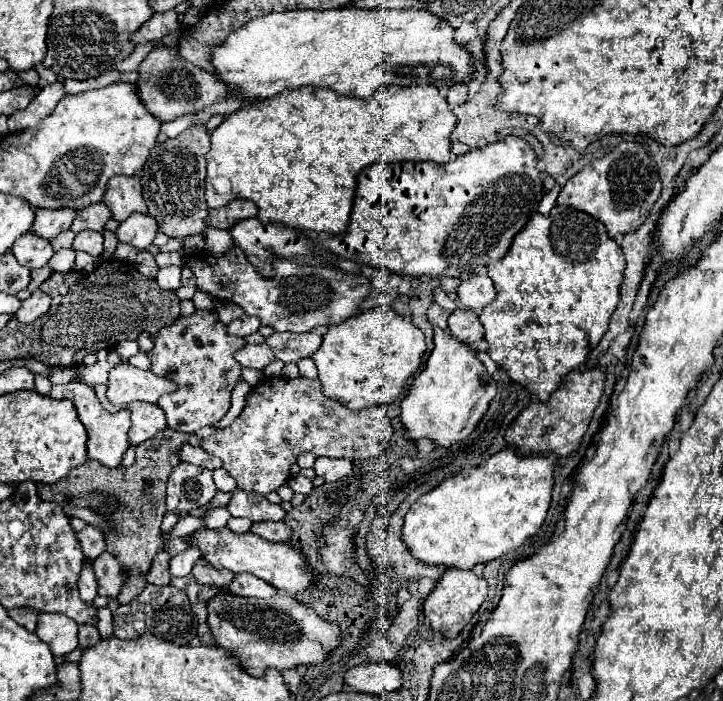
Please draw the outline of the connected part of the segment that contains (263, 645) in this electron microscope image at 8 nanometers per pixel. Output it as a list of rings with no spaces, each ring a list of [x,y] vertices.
[[[218,589],[218,593],[208,601],[208,627],[218,647],[232,653],[232,657],[246,667],[250,675],[262,675],[264,669],[290,669],[296,665],[312,665],[326,659],[328,651],[338,645],[340,629],[332,623],[320,619],[310,607],[300,605],[294,597],[286,593],[278,593],[270,599],[254,599],[254,597],[240,597],[232,595],[228,589]]]

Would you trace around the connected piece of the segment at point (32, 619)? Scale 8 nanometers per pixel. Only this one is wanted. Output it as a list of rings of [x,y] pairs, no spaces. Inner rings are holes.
[[[12,609],[8,615],[10,615],[18,625],[22,625],[24,629],[34,631],[34,627],[36,627],[36,617],[38,617],[36,611],[30,611],[30,609]]]

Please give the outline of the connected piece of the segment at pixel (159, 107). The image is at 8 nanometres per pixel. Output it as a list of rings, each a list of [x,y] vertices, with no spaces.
[[[176,47],[154,49],[142,61],[138,71],[140,71],[140,79],[136,81],[138,95],[148,107],[148,111],[152,111],[152,115],[162,122],[173,120],[184,113],[196,113],[192,105],[210,105],[214,101],[224,101],[228,97],[228,87],[222,81],[218,81],[212,73],[186,63]]]

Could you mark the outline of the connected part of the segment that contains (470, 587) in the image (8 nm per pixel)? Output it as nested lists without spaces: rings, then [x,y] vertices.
[[[446,569],[444,575],[438,579],[432,593],[426,597],[422,613],[430,621],[430,627],[444,637],[456,637],[472,619],[472,615],[478,611],[478,607],[486,601],[488,585],[486,579],[474,575],[474,571],[462,571],[462,569]]]

